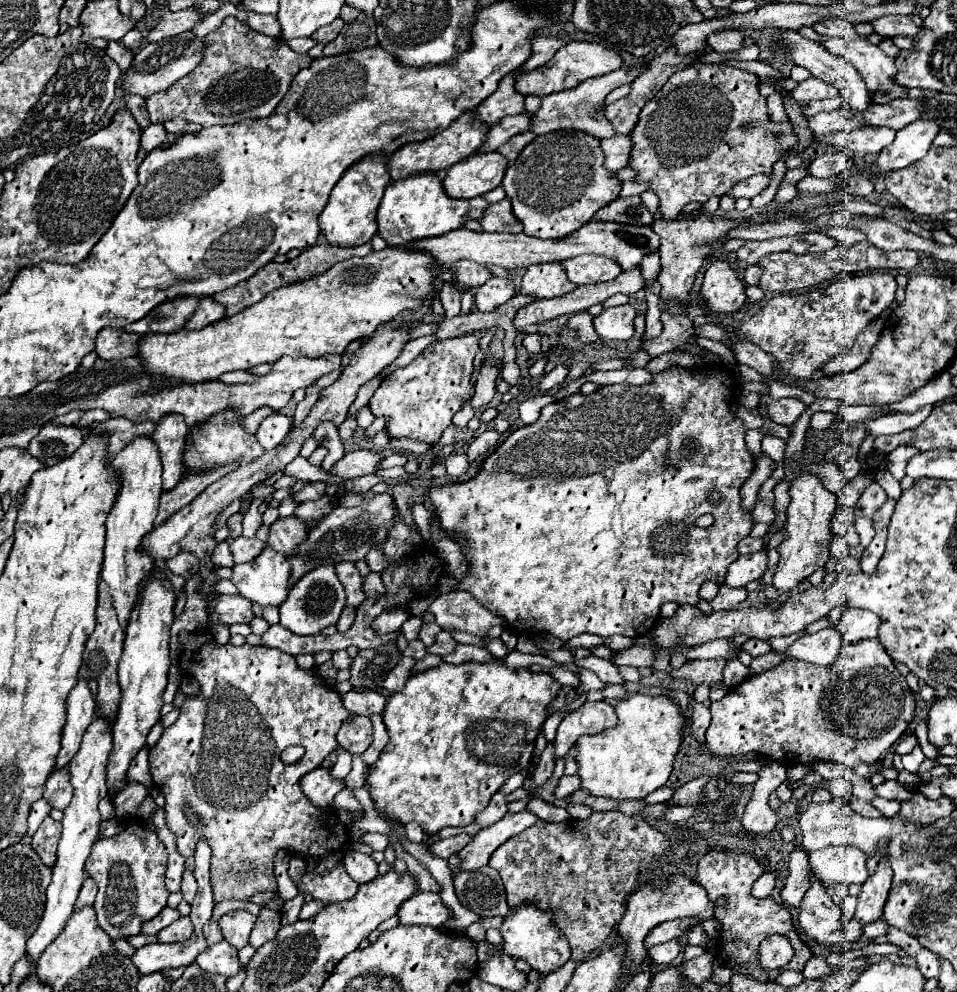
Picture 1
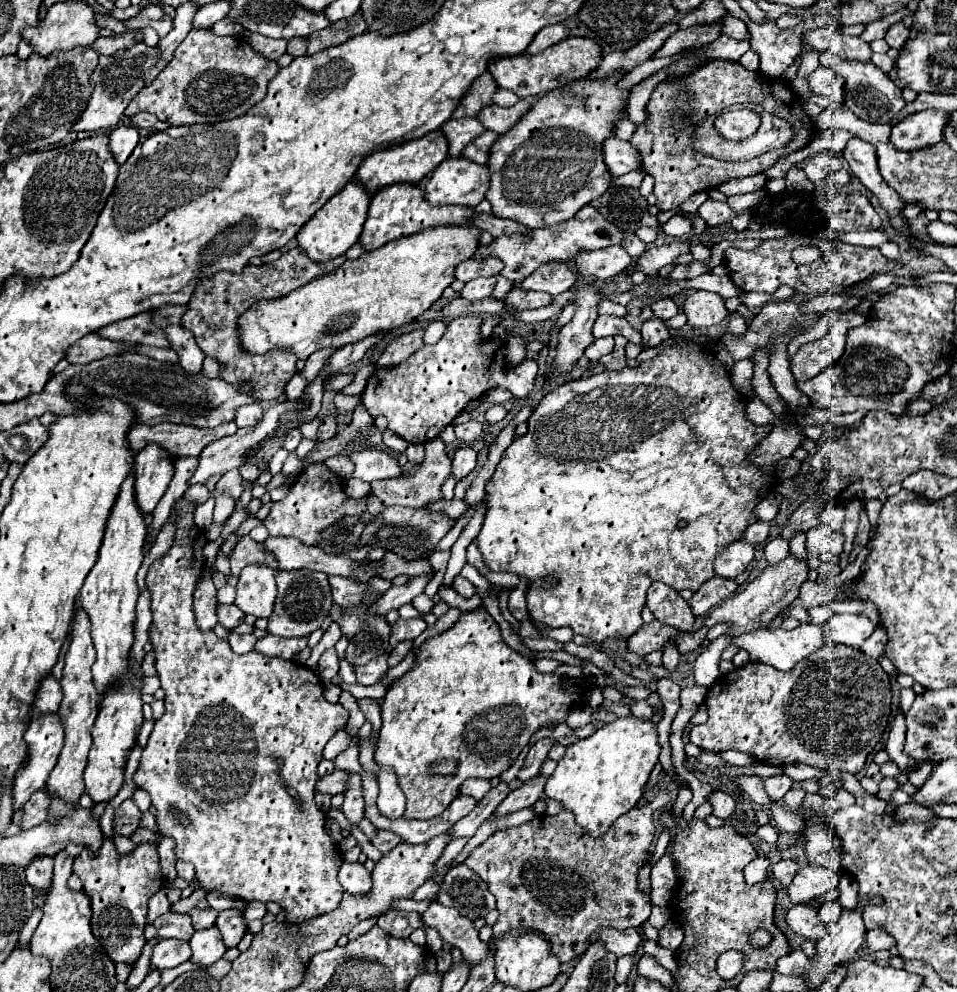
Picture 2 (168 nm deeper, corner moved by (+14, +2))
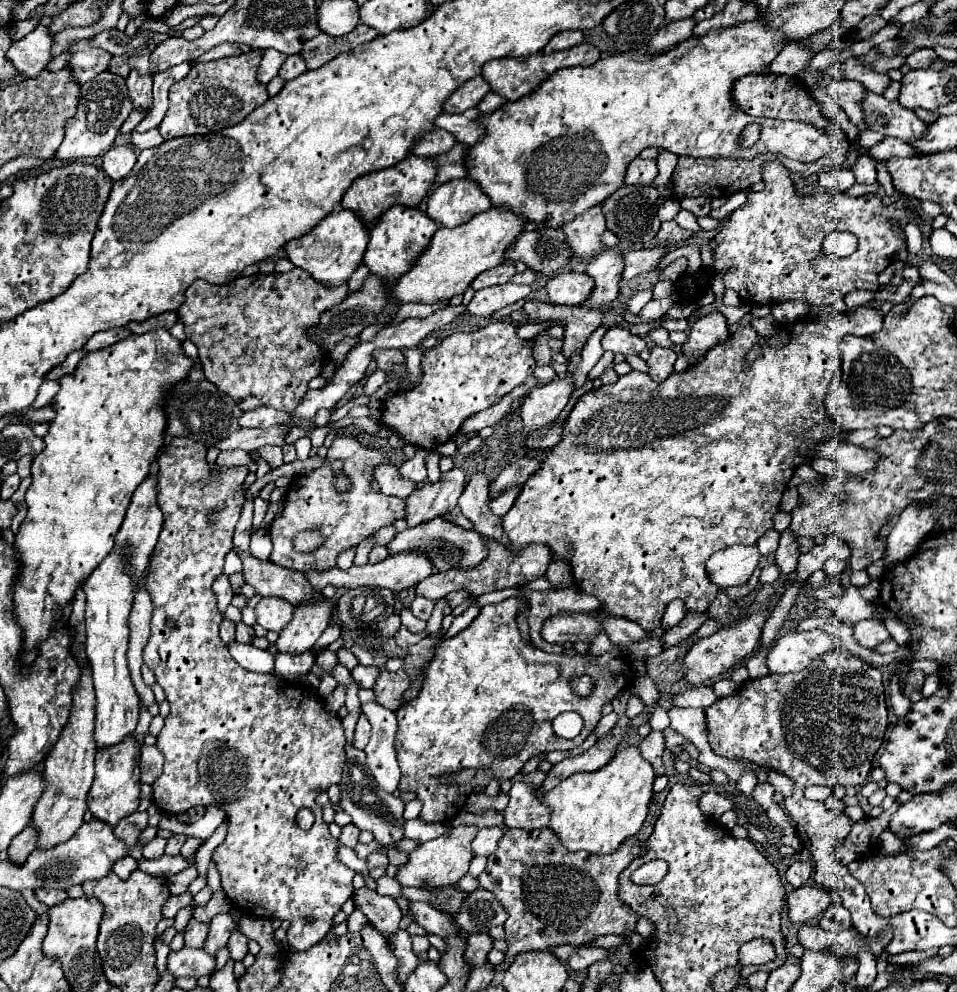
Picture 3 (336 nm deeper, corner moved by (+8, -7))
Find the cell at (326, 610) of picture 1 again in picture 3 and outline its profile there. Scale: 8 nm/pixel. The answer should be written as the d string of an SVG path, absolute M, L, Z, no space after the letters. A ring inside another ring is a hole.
M330 600L294 608L294 618L280 632L280 638L276 640L276 648L280 652L290 652L290 654L308 652L314 646L314 642L320 638L320 634L326 630L330 612L332 612Z

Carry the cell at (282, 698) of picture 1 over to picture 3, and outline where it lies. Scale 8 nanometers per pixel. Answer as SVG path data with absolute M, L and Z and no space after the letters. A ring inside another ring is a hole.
M172 438L170 444L164 448L164 452L160 454L158 458L158 494L156 494L156 502L160 506L160 510L164 512L164 526L162 526L162 532L160 532L160 538L158 538L158 544L152 552L152 564L150 564L150 574L146 578L146 584L144 588L150 592L150 598L152 598L152 620L150 620L150 638L144 646L144 664L154 672L156 676L156 682L164 688L166 692L166 700L170 702L170 714L164 718L164 728L160 730L158 734L158 742L156 742L156 748L164 754L166 762L164 762L164 772L162 776L152 784L154 788L154 804L164 812L164 814L170 814L170 816L176 816L184 810L190 810L194 806L220 806L224 812L226 812L226 818L228 818L228 836L224 840L224 844L220 844L216 850L214 850L214 862L216 862L216 868L220 870L222 874L222 888L226 892L226 896L230 898L232 906L236 910L240 910L242 914L250 914L250 916L262 916L262 918L280 918L280 920L288 920L290 922L290 928L288 928L288 944L292 950L308 950L310 946L318 944L326 932L330 930L332 926L332 918L334 914L340 910L340 906L352 898L354 894L354 888L352 888L352 878L356 876L354 870L350 870L348 866L344 866L338 858L338 840L330 836L328 832L328 824L322 820L322 808L316 804L316 796L324 790L328 790L330 786L334 784L340 784L340 776L342 776L342 770L344 770L344 762L346 762L346 752L344 752L344 728L342 728L342 722L338 716L328 716L324 712L324 702L316 698L316 694L306 688L306 686L288 686L284 684L282 680L278 680L276 676L270 676L270 674L256 674L256 672L248 672L244 670L228 652L228 646L220 640L218 636L218 626L222 622L222 614L218 612L216 608L216 596L214 592L210 590L212 588L212 582L222 574L222 568L224 568L224 558L226 554L232 550L232 532L234 532L234 526L240 518L240 510L244 506L244 492L242 492L242 484L244 484L244 478L248 474L248 468L220 468L220 474L212 474L212 470L208 468L208 462L206 462L206 450L208 446L206 444L200 444L200 442L192 442L190 438ZM216 504L224 504L224 510L218 512L214 516L214 524L210 524L208 520L208 514L210 510L216 506ZM166 620L174 620L176 622L176 628L170 628L166 626ZM302 808L308 808L312 810L312 814L316 816L314 820L314 826L310 830L302 830L296 826L296 814L298 810Z

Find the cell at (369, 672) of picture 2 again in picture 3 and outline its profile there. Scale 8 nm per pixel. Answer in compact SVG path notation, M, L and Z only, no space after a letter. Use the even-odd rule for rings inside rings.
M356 666L354 670L352 670L352 676L354 676L354 680L358 682L358 686L360 688L372 688L374 686L374 682L376 682L376 678L378 678L378 668L376 666Z

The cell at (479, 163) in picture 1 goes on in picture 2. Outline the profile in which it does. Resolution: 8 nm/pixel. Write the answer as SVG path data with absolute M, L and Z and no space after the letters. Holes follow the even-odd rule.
M464 157L442 161L426 183L426 199L430 205L470 205L476 207L490 183L486 165L466 161Z

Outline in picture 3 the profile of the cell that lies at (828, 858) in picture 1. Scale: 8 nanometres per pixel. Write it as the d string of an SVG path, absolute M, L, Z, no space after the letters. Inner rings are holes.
M800 886L786 896L786 912L792 924L806 924L822 916L830 904L830 894L814 886Z

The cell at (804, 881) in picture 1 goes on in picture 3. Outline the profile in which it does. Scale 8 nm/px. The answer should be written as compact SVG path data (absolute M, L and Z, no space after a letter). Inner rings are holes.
M798 860L798 862L794 862L794 864L788 868L786 880L788 880L794 888L800 888L800 886L804 886L804 884L808 882L810 874L812 874L812 864Z

